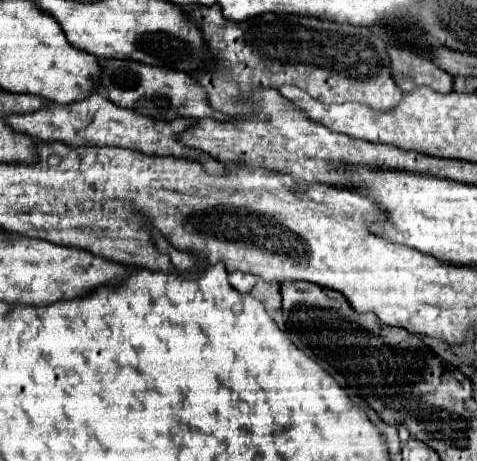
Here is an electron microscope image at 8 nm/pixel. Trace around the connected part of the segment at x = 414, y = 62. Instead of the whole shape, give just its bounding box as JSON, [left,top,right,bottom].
[388,46,452,92]

